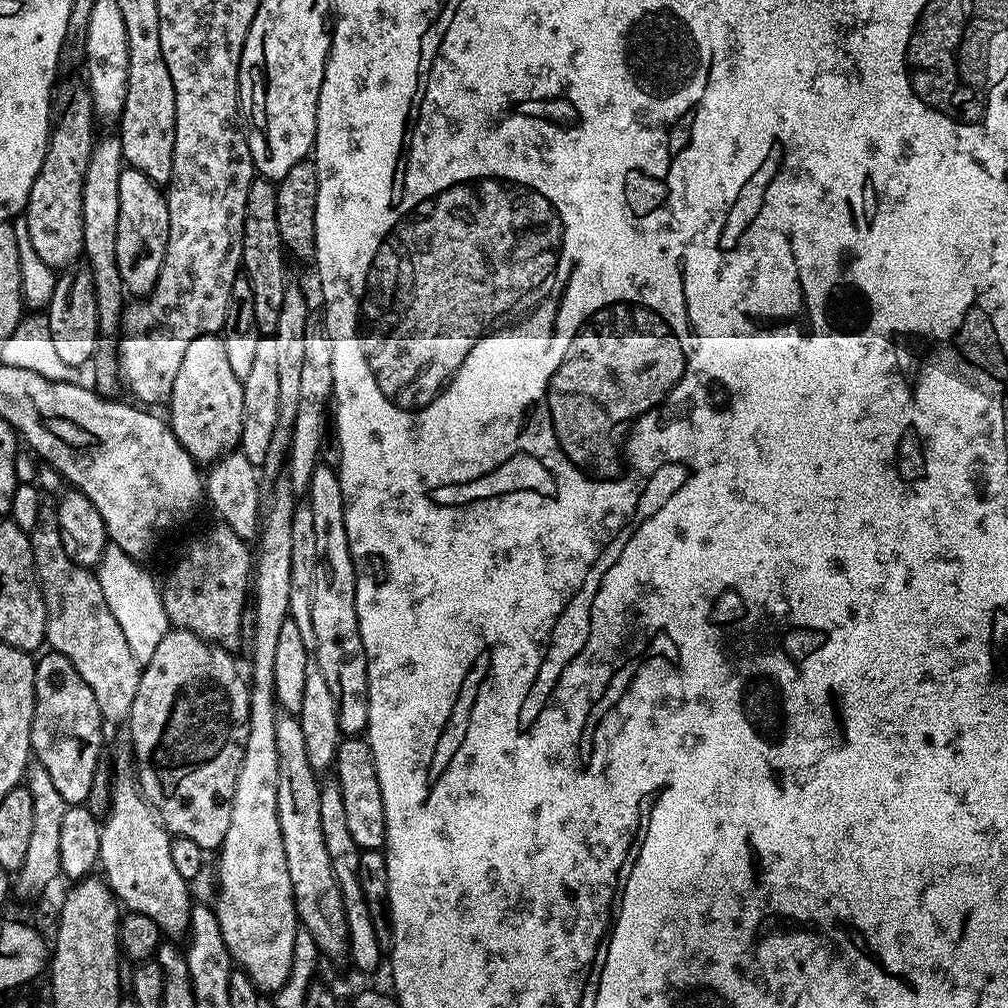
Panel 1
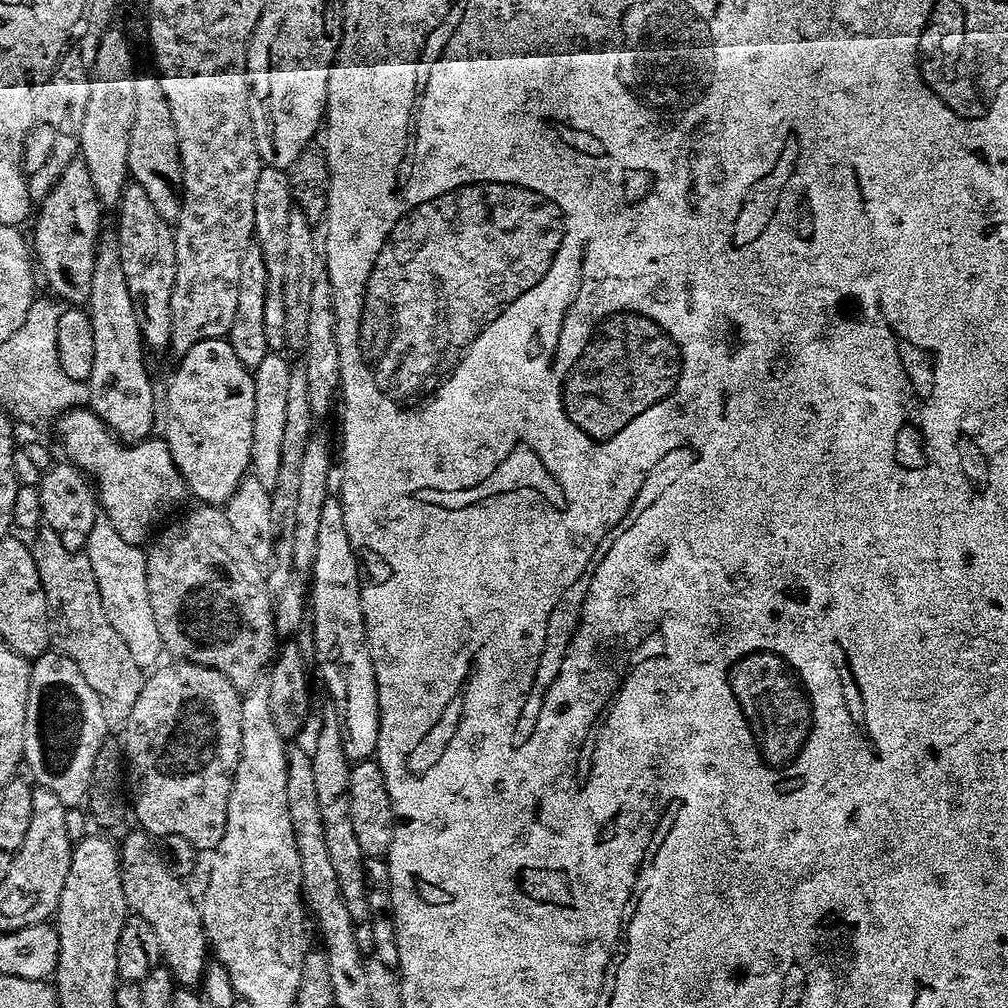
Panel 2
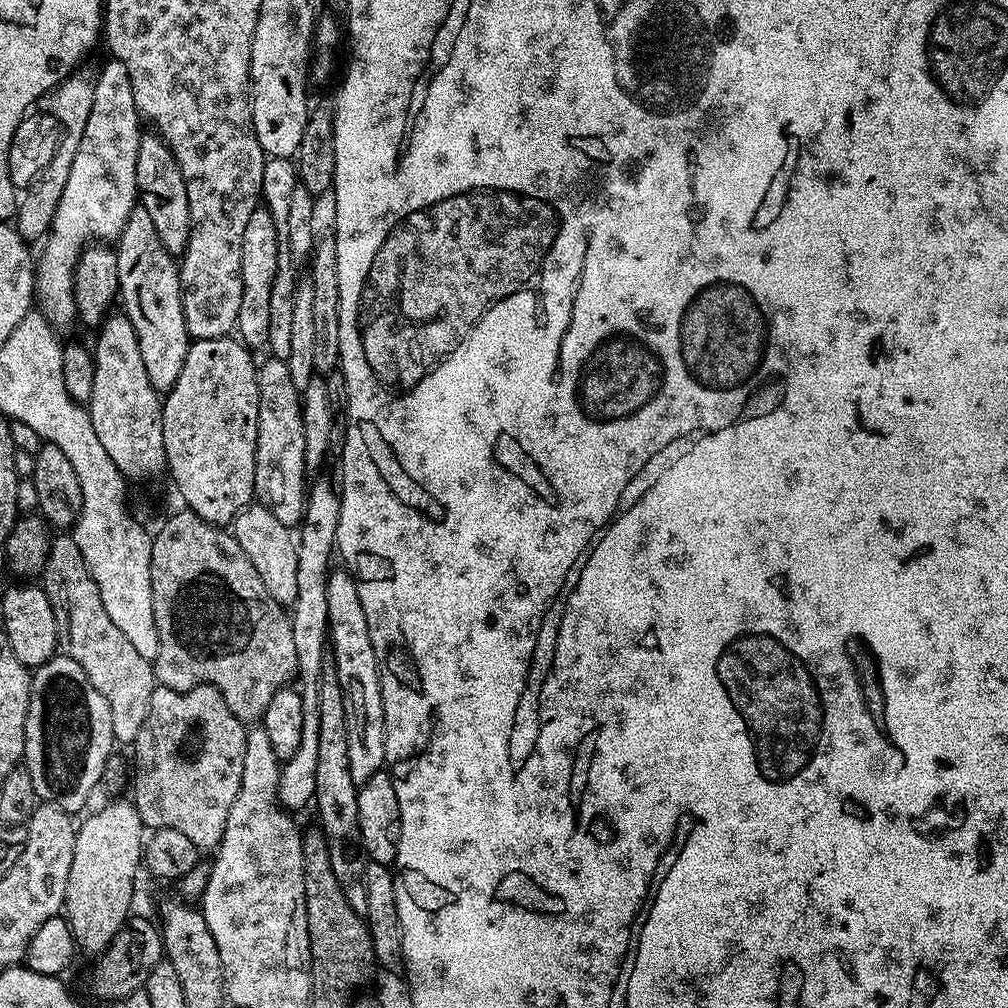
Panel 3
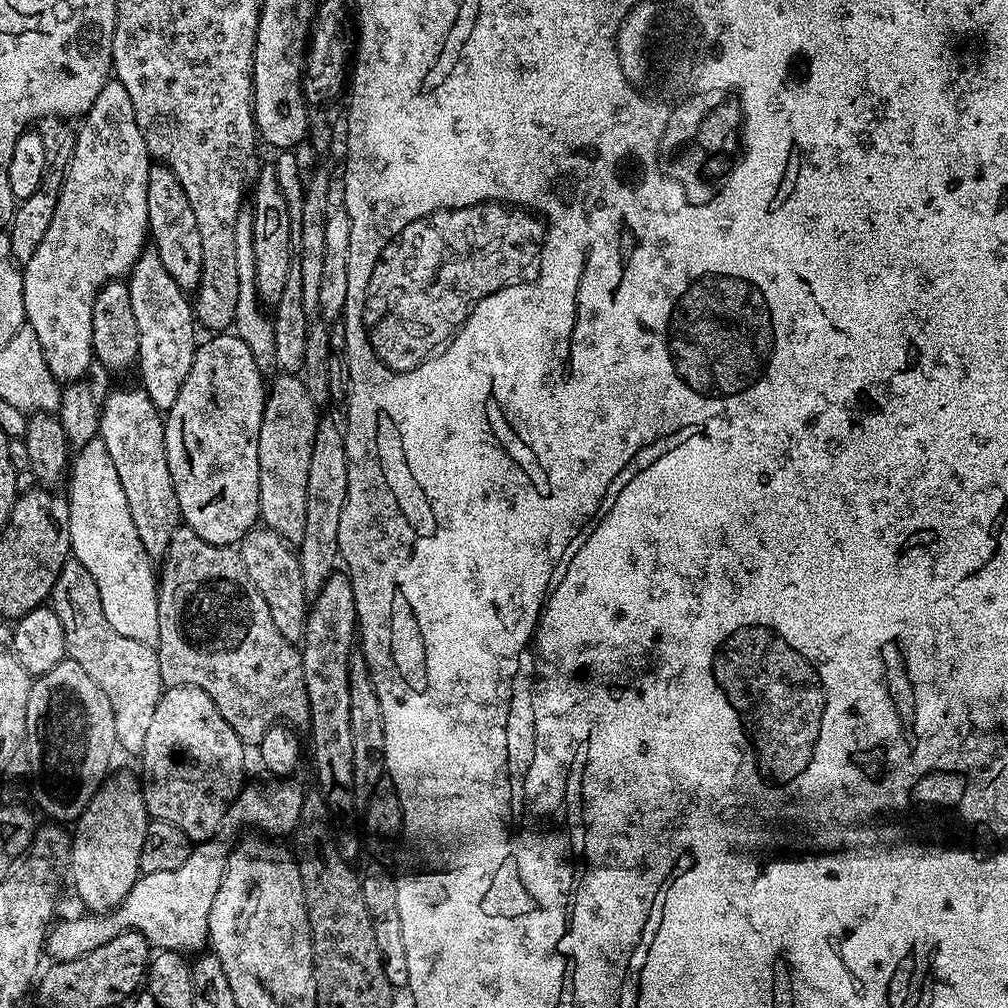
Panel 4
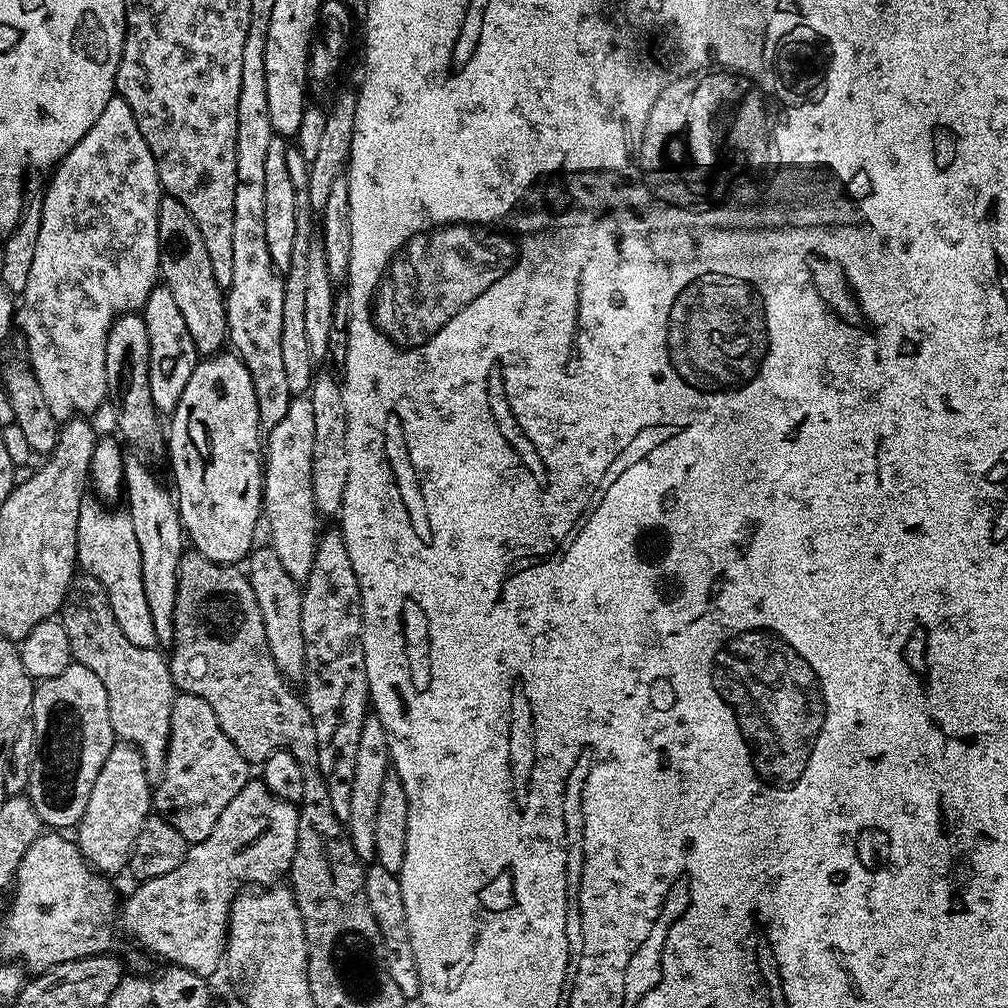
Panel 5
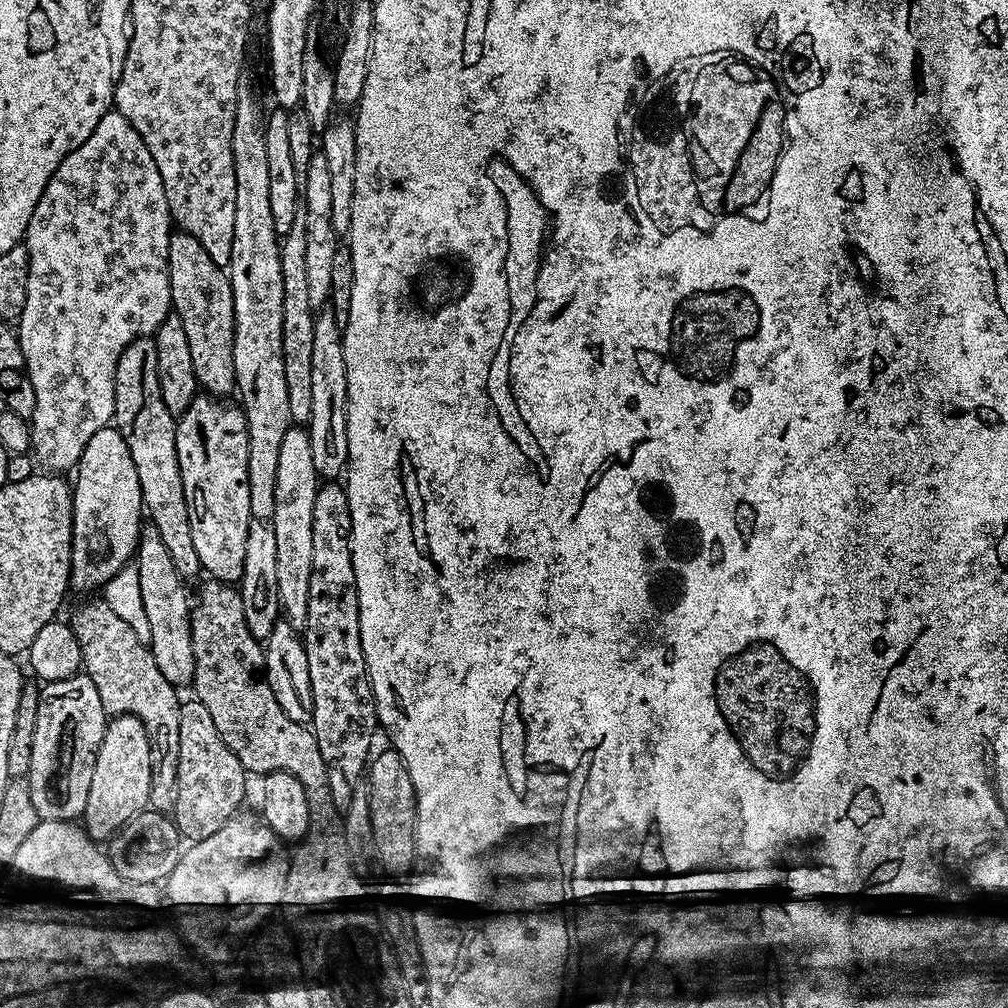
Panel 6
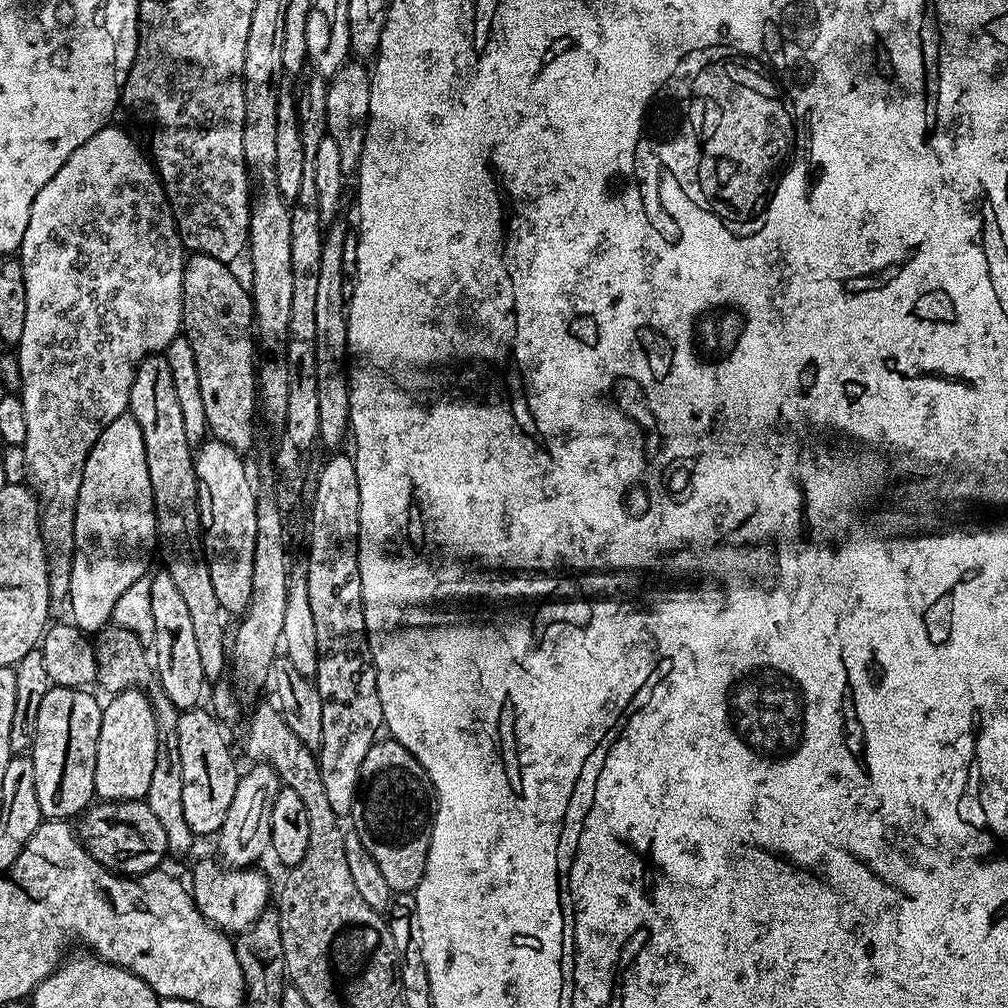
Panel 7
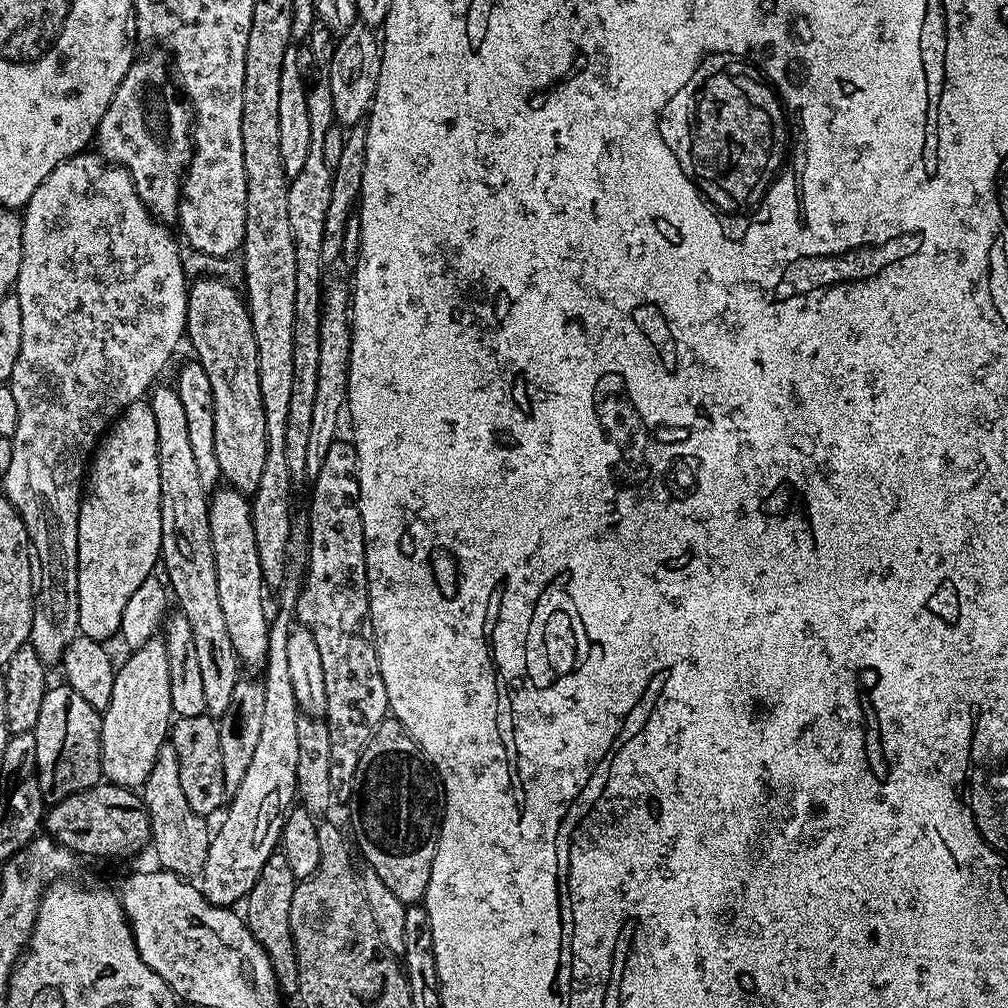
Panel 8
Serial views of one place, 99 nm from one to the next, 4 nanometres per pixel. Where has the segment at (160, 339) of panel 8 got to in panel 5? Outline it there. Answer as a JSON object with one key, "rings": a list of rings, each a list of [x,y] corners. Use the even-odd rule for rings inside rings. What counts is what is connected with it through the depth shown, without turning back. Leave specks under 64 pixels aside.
{"rings":[[[116,94],[106,102],[102,114],[98,114],[98,122],[90,126],[90,130],[73,146],[63,160],[55,165],[56,173],[48,184],[48,189],[42,193],[42,226],[38,230],[38,246],[34,246],[34,263],[30,265],[30,279],[26,281],[26,290],[22,293],[18,304],[18,328],[24,331],[28,339],[27,363],[32,369],[34,378],[38,378],[38,386],[42,386],[42,395],[50,406],[50,414],[54,414],[57,421],[67,422],[77,414],[92,414],[96,407],[104,400],[104,391],[110,388],[106,378],[106,338],[110,326],[118,316],[125,312],[139,313],[144,307],[146,298],[158,287],[160,280],[160,247],[158,246],[158,206],[162,189],[160,175],[156,169],[156,160],[150,154],[150,146],[142,138],[138,130],[138,122],[130,110],[124,97]]]}

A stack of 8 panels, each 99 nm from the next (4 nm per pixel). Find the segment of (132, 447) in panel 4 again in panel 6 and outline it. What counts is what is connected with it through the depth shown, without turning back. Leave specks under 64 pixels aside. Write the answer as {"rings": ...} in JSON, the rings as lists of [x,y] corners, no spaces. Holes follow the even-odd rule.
{"rings":[[[155,526],[143,529],[134,563],[138,569],[138,582],[142,585],[142,606],[146,606],[146,618],[150,621],[150,647],[162,678],[174,686],[191,685],[195,678],[194,642],[191,640],[192,608],[185,581],[174,570],[174,558],[166,550],[160,531]]]}

